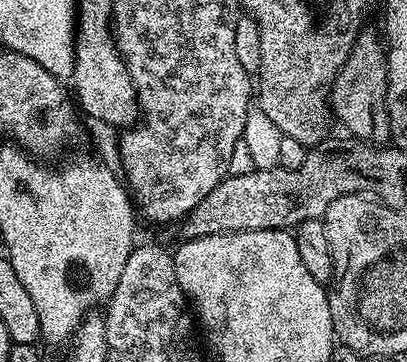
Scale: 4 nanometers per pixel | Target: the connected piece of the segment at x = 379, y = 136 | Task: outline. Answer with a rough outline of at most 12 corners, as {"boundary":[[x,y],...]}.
{"boundary":[[364,31],[331,88],[356,141],[391,141],[387,51]]}

